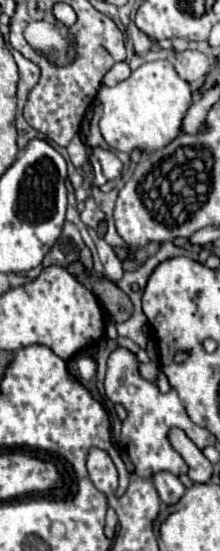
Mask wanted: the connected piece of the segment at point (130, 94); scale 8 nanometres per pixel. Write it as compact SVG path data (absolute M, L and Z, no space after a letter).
M168 60L146 62L136 68L128 80L108 88L102 86L98 90L98 98L102 102L102 118L100 132L104 140L120 152L140 150L156 152L168 146L176 136L182 134L182 122L192 104L192 90L186 80L182 80L174 66Z

